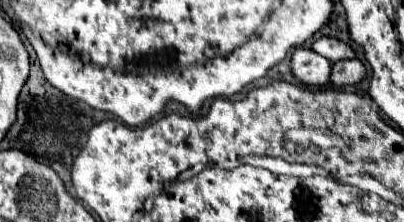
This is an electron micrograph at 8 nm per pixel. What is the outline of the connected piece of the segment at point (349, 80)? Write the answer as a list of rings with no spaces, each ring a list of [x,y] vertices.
[[[347,59],[341,63],[333,63],[331,67],[331,77],[329,83],[335,87],[343,87],[343,85],[355,85],[365,77],[365,67],[361,61],[357,59]]]

